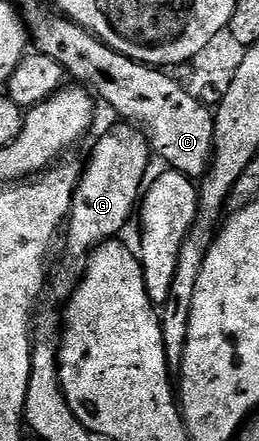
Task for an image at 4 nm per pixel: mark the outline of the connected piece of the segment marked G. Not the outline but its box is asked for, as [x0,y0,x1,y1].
[46,125,150,304]

